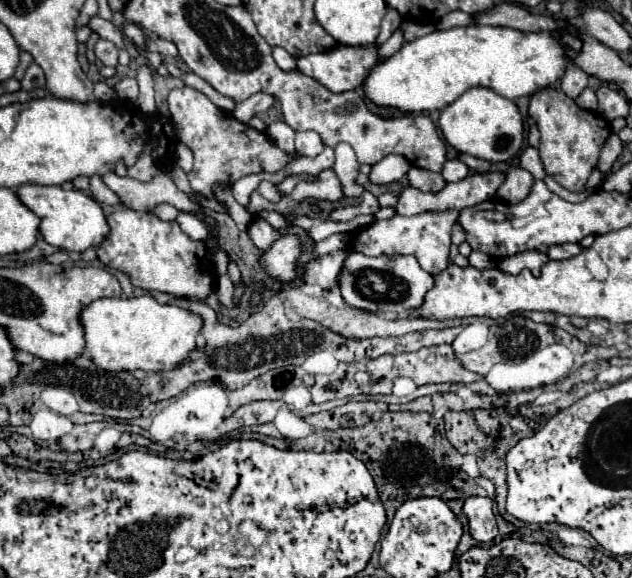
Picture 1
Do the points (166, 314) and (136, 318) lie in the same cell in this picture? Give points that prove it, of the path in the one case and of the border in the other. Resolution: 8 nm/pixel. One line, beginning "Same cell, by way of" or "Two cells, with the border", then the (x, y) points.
Same cell, by way of (151, 318)

